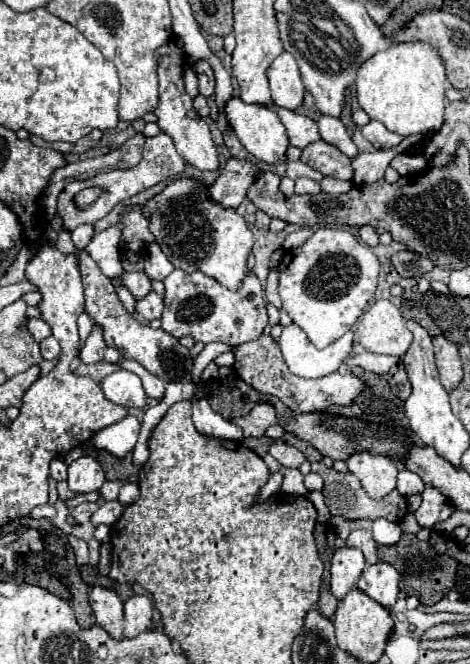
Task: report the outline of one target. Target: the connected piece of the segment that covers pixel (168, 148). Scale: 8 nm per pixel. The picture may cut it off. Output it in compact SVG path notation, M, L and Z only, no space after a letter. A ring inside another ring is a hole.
M162 132L162 134L154 136L154 138L146 138L144 152L142 152L142 160L140 160L140 164L136 164L134 168L130 168L130 170L110 170L110 172L102 172L100 176L94 176L94 178L90 178L90 180L82 180L82 182L76 180L76 182L66 184L66 188L64 188L64 190L60 192L60 196L58 196L58 210L56 210L56 214L62 218L62 226L64 226L62 230L72 232L72 230L76 230L80 224L94 224L96 220L100 220L102 216L106 216L116 204L120 204L120 202L132 198L134 194L142 192L142 190L146 190L146 188L150 188L150 186L156 186L156 184L168 180L170 176L182 174L184 166L186 166L186 160L176 152L174 142L172 142L172 138L170 138L168 134ZM86 186L100 186L100 188L104 188L104 194L102 194L90 208L78 210L78 208L74 206L74 194L80 192L80 190L86 188Z

